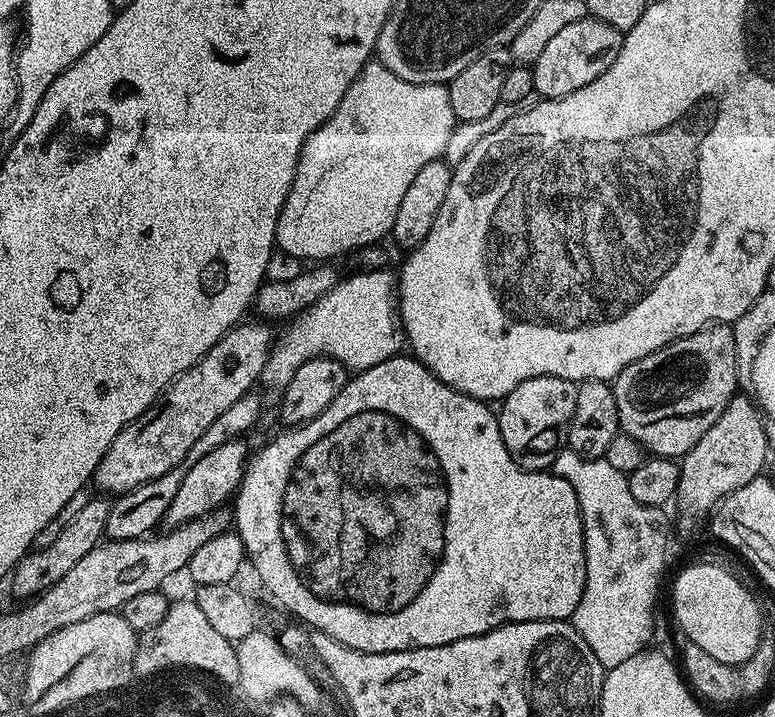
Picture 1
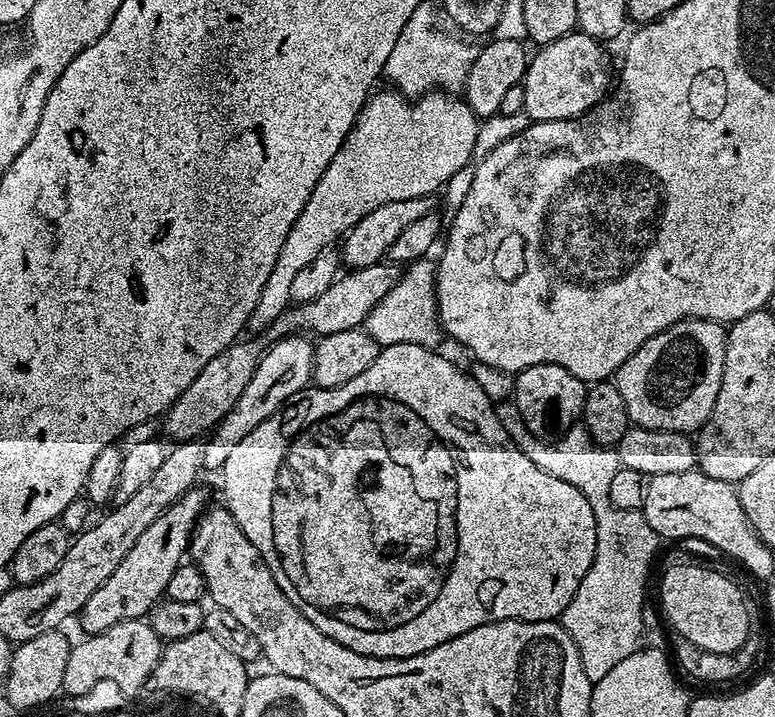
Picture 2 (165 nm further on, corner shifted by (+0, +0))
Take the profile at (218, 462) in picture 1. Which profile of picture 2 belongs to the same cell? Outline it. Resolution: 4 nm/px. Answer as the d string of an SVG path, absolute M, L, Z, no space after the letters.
M192 487L189 492L179 496L162 515L154 518L154 522L150 522L150 526L142 530L142 535L138 542L134 542L130 554L126 554L126 558L118 562L118 570L114 570L114 574L106 578L101 588L90 594L78 613L78 621L85 628L85 633L105 632L118 622L147 617L167 593L170 578L174 578L174 570L178 570L185 559L192 535L210 504L207 490L200 487Z

